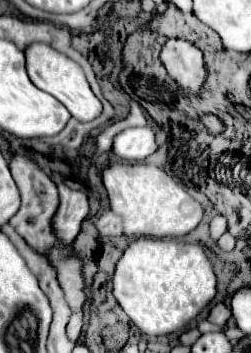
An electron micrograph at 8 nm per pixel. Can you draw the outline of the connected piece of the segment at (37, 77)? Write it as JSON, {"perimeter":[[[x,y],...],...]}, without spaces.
{"perimeter":[[[32,42],[24,48],[26,54],[26,68],[28,68],[28,76],[32,80],[32,84],[36,84],[36,88],[52,94],[56,100],[60,100],[68,112],[72,114],[72,118],[80,120],[80,122],[88,122],[94,120],[102,108],[100,108],[100,100],[92,94],[86,76],[82,72],[82,68],[68,56],[64,56],[62,52],[56,52],[54,48],[50,48],[48,44],[42,42]]]}

